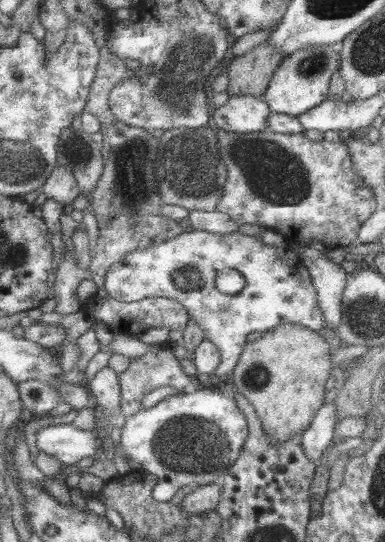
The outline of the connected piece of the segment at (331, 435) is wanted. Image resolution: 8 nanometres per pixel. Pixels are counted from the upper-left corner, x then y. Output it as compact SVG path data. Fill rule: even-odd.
M331 399L317 410L313 425L302 434L303 446L313 462L321 461L323 453L331 446L333 439L337 436L337 424L337 406Z

